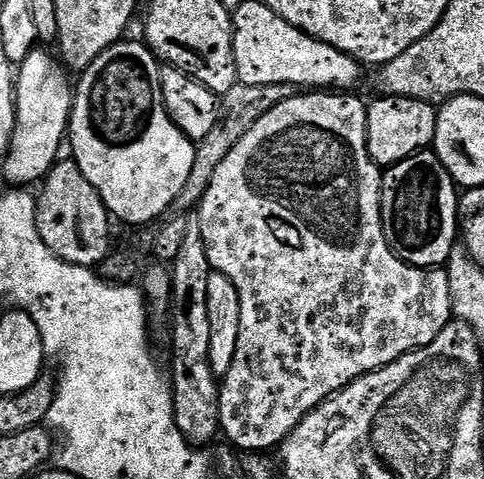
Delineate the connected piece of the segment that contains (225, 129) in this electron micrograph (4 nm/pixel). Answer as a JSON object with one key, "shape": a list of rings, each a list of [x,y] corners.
{"shape":[[[238,82],[231,87],[227,94],[219,99],[217,105],[219,114],[213,129],[206,134],[206,138],[196,144],[193,169],[190,170],[186,186],[182,188],[182,193],[178,194],[178,198],[172,203],[171,209],[178,214],[185,214],[195,209],[201,198],[205,196],[205,192],[213,180],[214,171],[221,165],[229,151],[252,128],[254,122],[267,114],[274,106],[297,94],[298,89],[295,84],[241,84]]]}

